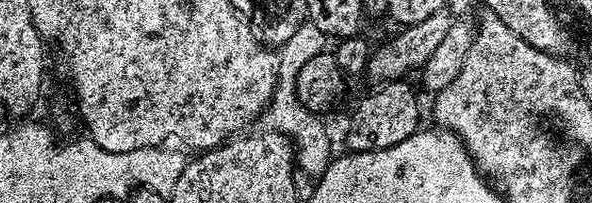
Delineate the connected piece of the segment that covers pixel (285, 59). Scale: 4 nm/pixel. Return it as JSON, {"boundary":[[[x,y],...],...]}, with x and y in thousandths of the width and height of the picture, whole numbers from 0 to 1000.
{"boundary":[[[517,99],[514,123],[485,192],[481,222],[473,227],[468,281],[468,438],[461,453],[461,493],[456,498],[441,557],[438,616],[443,640],[458,655],[476,655],[486,675],[498,719],[498,754],[503,778],[515,788],[515,833],[529,867],[529,882],[541,882],[552,842],[552,823],[566,788],[563,754],[563,695],[556,680],[556,635],[547,616],[544,581],[529,557],[505,488],[502,414],[505,409],[505,350],[512,350],[512,310],[532,291],[532,271],[551,256],[552,167],[539,153],[532,113]]]}

